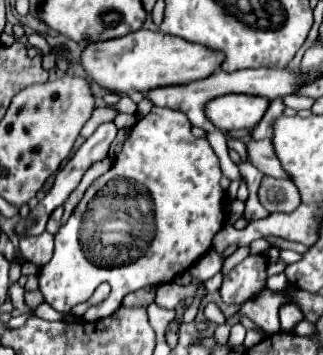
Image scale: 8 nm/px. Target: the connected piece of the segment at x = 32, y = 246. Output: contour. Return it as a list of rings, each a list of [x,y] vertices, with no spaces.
[[[42,232],[40,236],[24,236],[20,238],[20,252],[24,260],[44,266],[54,254],[54,236],[50,232]]]

